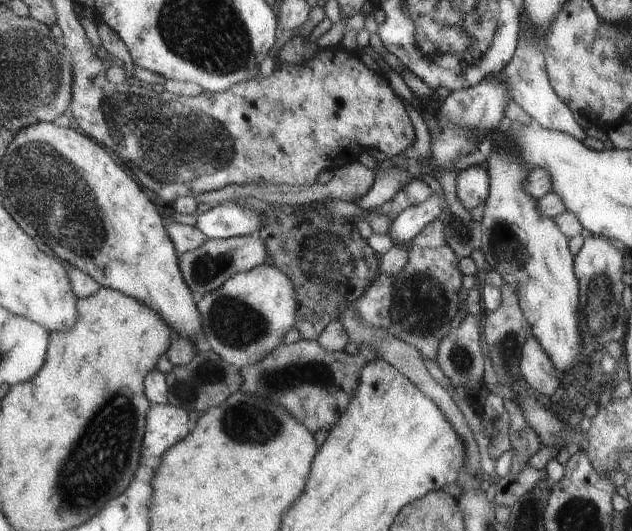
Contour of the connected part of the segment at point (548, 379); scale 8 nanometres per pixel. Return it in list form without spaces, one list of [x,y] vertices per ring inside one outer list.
[[[534,335],[522,347],[520,375],[537,393],[552,397],[559,388],[560,373]]]

